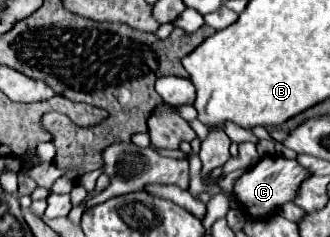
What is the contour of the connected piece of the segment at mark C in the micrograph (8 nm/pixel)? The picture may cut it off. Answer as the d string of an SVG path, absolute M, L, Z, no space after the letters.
M265 155L249 167L233 185L233 193L239 197L243 207L247 209L249 217L253 219L263 219L271 213L275 213L283 203L291 201L297 195L297 187L301 181L309 177L309 171L305 171L295 159L285 159L281 155Z

